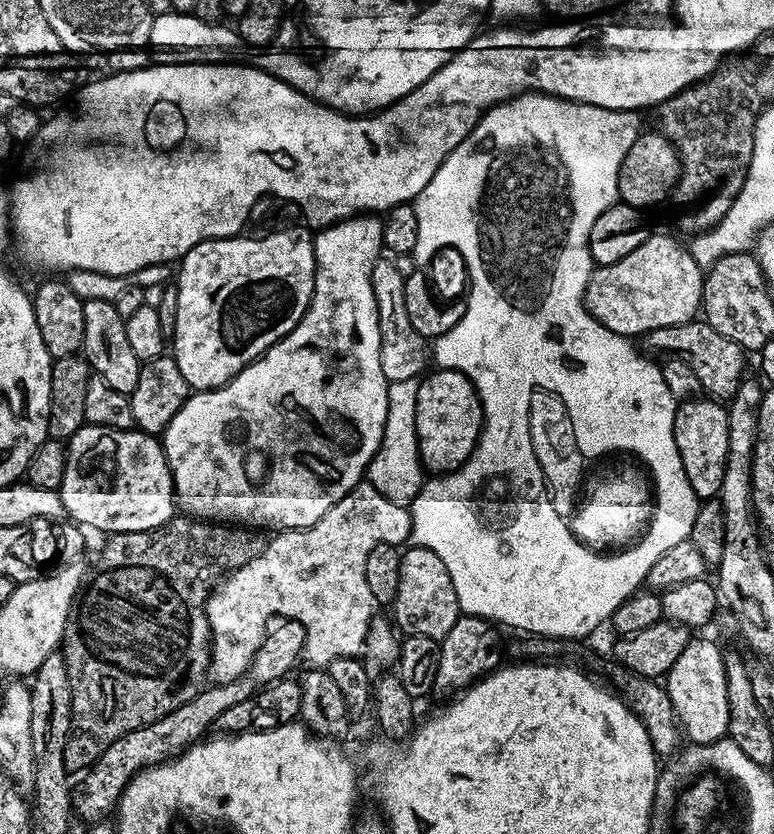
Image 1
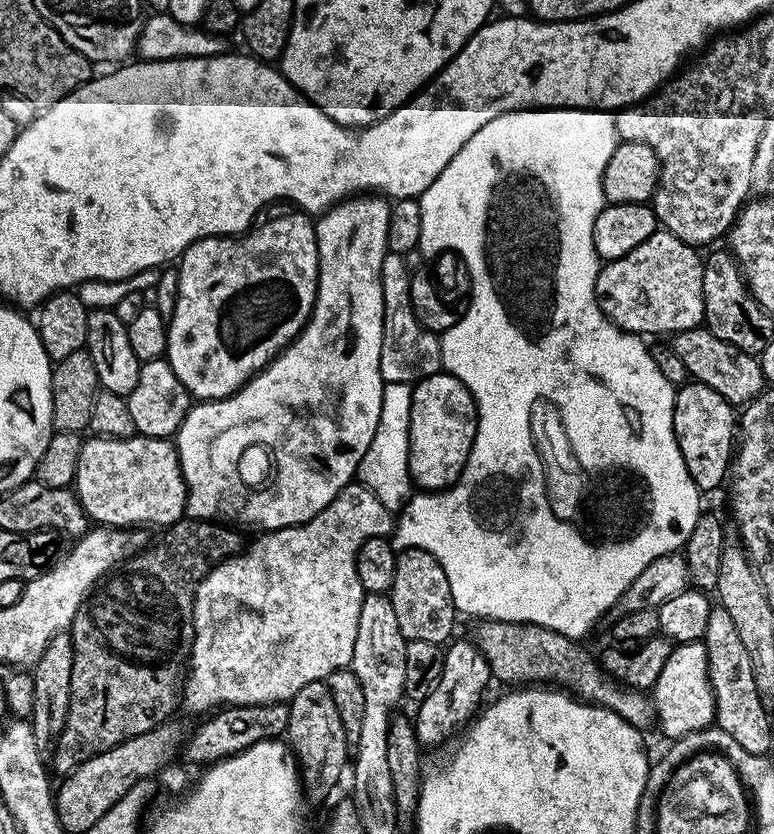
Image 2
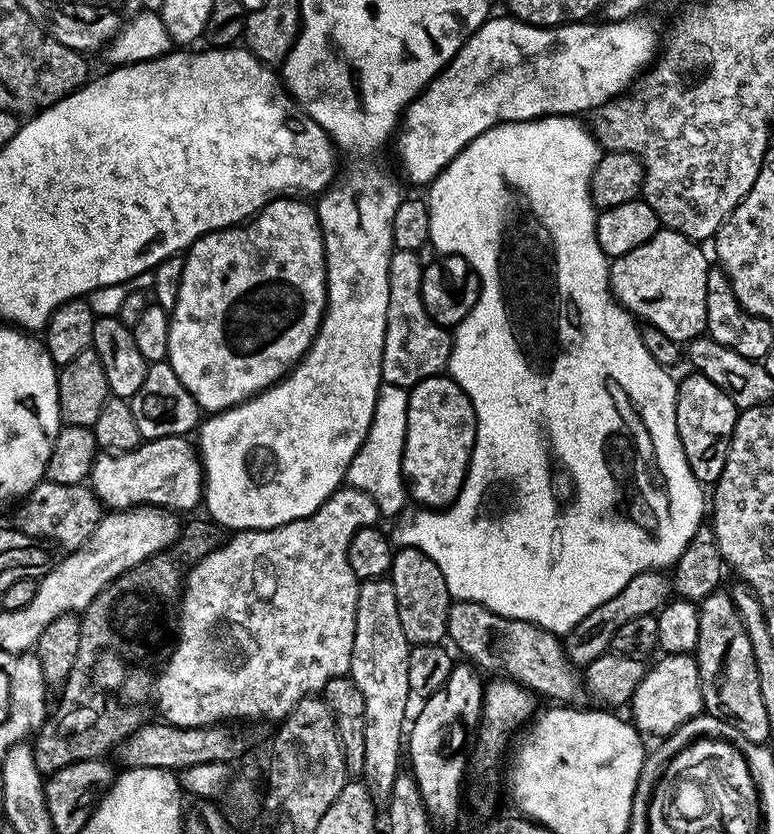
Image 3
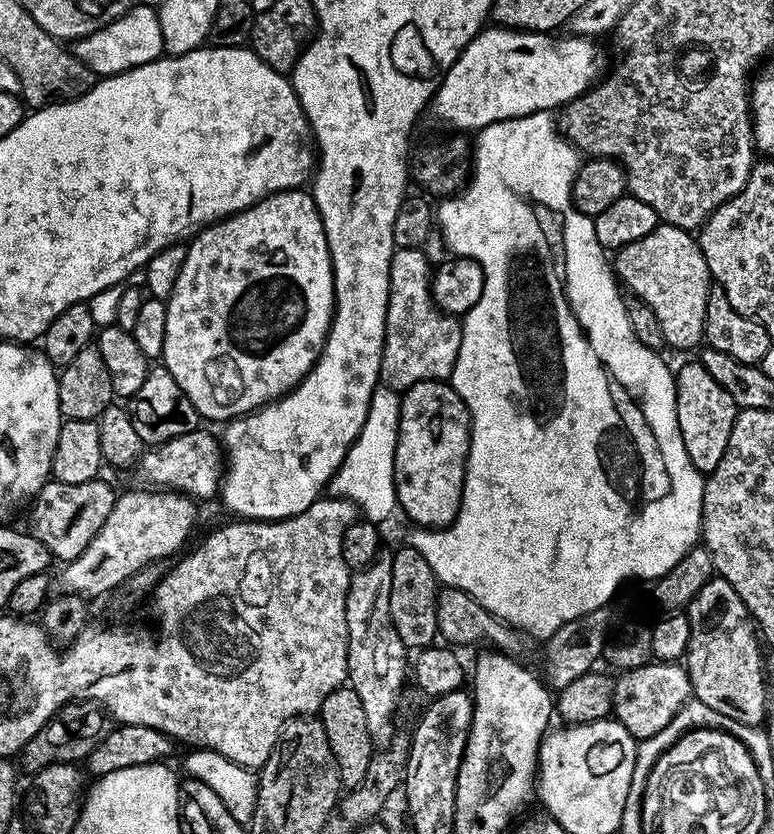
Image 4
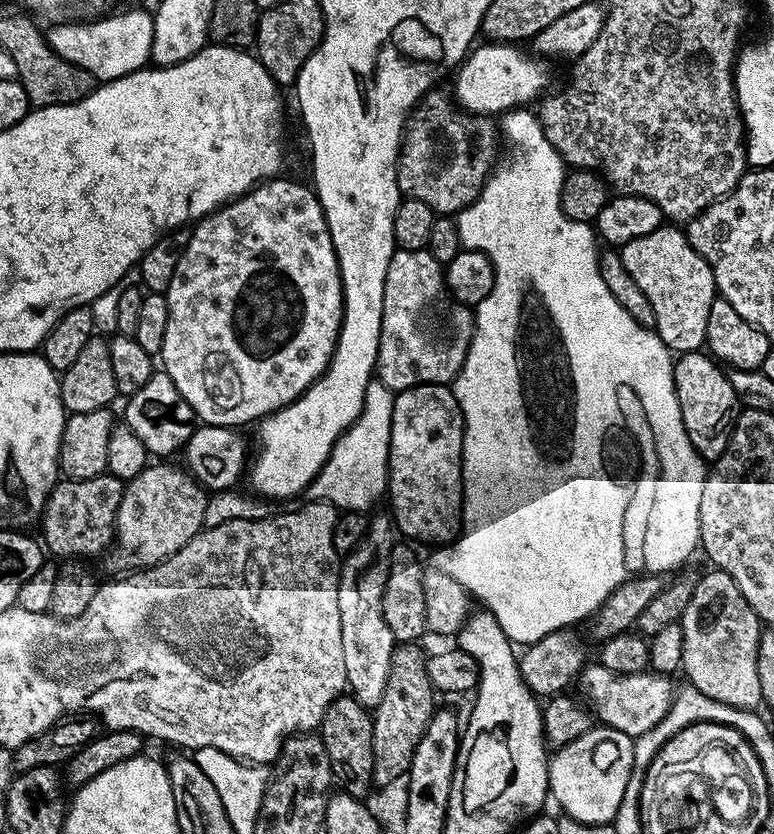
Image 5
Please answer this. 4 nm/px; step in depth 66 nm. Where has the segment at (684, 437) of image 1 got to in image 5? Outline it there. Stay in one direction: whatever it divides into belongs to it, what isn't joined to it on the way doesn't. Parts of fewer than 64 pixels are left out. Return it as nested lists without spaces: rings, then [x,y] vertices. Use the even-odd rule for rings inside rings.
[[[698,351],[677,355],[672,373],[686,434],[696,453],[706,462],[714,462],[726,450],[736,417],[742,411],[734,386],[730,386],[728,381],[728,372],[711,355]]]

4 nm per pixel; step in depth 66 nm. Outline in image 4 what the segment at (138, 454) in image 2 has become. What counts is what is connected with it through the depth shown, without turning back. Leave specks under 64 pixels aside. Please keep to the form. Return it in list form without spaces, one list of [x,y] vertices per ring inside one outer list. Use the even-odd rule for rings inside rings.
[[[205,430],[170,438],[164,444],[149,447],[138,461],[140,476],[145,485],[159,486],[164,490],[183,492],[197,501],[208,500],[219,493],[226,471],[226,453],[221,441]]]

